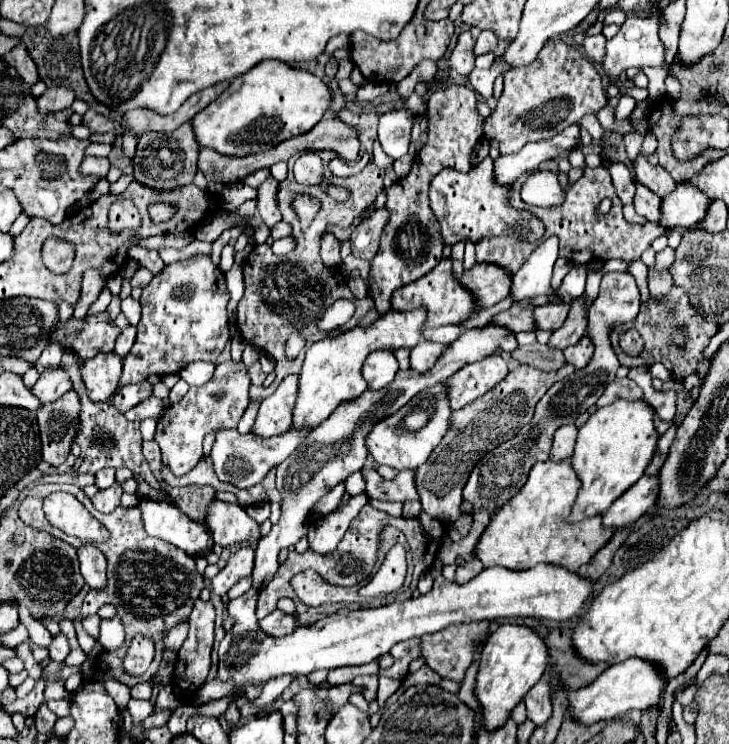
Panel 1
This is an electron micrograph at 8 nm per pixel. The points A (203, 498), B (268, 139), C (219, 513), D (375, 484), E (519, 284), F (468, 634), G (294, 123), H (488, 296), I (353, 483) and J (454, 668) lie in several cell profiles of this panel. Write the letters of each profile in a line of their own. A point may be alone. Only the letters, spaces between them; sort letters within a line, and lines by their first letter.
A
B G
C
D
E
F J
H
I

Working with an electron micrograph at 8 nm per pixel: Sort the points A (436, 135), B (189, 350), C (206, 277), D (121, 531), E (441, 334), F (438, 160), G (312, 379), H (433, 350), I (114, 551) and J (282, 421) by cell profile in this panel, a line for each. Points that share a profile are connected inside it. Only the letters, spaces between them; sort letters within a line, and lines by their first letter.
A F
B C
D I
E
G
H
J

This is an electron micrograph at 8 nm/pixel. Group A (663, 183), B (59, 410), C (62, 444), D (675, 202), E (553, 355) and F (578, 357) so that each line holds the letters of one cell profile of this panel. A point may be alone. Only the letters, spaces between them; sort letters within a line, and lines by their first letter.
A
B C
D
E
F

